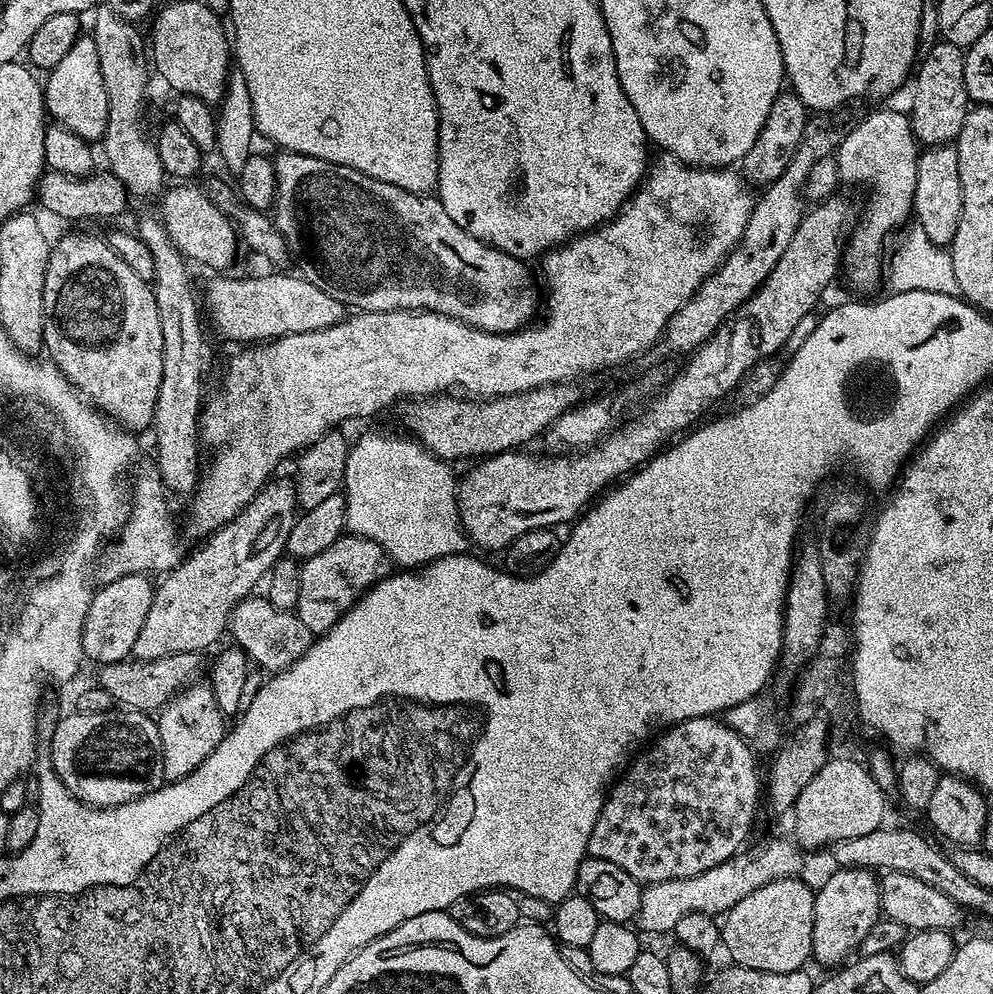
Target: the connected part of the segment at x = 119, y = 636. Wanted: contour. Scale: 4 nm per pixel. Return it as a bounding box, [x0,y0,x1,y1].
[80,575,154,666]

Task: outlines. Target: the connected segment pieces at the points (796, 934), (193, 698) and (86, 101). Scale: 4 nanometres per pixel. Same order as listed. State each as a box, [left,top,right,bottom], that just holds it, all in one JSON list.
[[722,876,814,972],[156,690,226,782],[42,35,107,141]]

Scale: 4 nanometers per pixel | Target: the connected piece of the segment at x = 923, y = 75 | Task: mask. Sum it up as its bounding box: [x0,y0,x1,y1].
[910,42,969,146]

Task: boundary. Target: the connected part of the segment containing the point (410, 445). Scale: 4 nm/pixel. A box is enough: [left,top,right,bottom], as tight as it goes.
[342,432,466,570]

